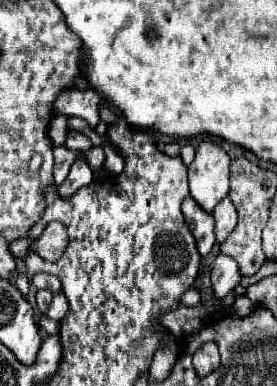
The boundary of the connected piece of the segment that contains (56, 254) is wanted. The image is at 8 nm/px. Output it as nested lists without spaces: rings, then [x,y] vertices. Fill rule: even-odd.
[[[50,224],[42,236],[38,238],[38,254],[44,260],[58,260],[66,250],[66,226],[62,224]]]

